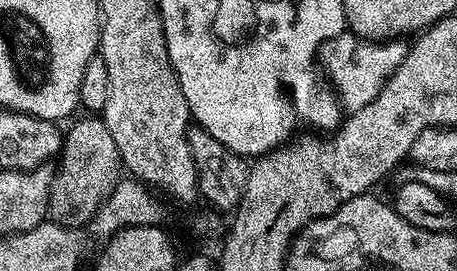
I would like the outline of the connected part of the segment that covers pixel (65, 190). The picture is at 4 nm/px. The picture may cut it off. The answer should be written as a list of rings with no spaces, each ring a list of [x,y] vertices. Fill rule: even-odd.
[[[85,118],[89,119],[81,119],[78,123],[70,122],[68,124],[68,126],[70,125],[69,132],[67,130],[64,132],[61,154],[55,167],[53,184],[49,194],[48,218],[66,229],[78,229],[77,227],[83,226],[84,223],[91,222],[96,217],[97,210],[112,197],[113,190],[117,187],[117,182],[120,181],[121,175],[123,176],[121,154],[115,145],[115,140],[112,139],[111,133],[107,129],[104,118]]]

